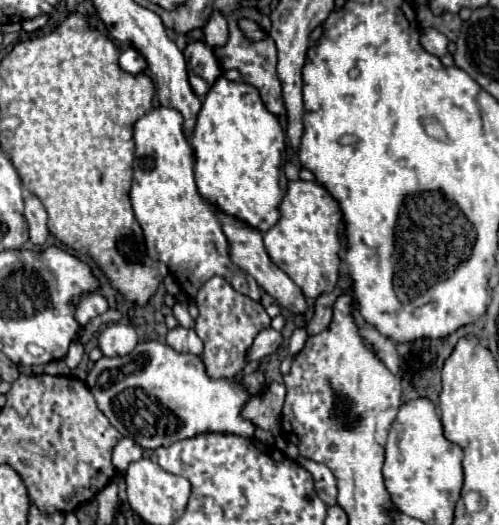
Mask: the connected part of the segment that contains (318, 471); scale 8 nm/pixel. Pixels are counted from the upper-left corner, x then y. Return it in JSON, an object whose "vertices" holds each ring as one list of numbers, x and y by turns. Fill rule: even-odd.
{"vertices":[[298,457,296,459,304,469,308,469,314,477,314,487,318,497,326,503,326,507,334,507,336,505,336,495,338,495,338,487,336,487,336,477,332,475,332,471,324,465,324,463,316,463,312,459,304,459]]}

